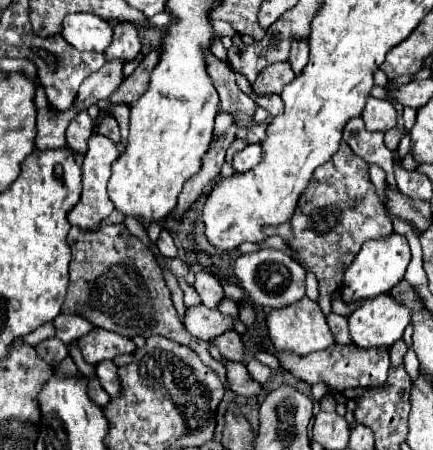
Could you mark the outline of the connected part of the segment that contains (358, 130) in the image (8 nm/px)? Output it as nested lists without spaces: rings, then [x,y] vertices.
[[[360,117],[350,119],[350,123],[346,123],[344,129],[344,141],[350,145],[350,149],[362,157],[368,163],[376,163],[386,171],[386,179],[394,191],[398,191],[394,173],[392,173],[392,151],[386,149],[384,141],[382,141],[382,133],[370,133],[364,127],[364,121]]]

